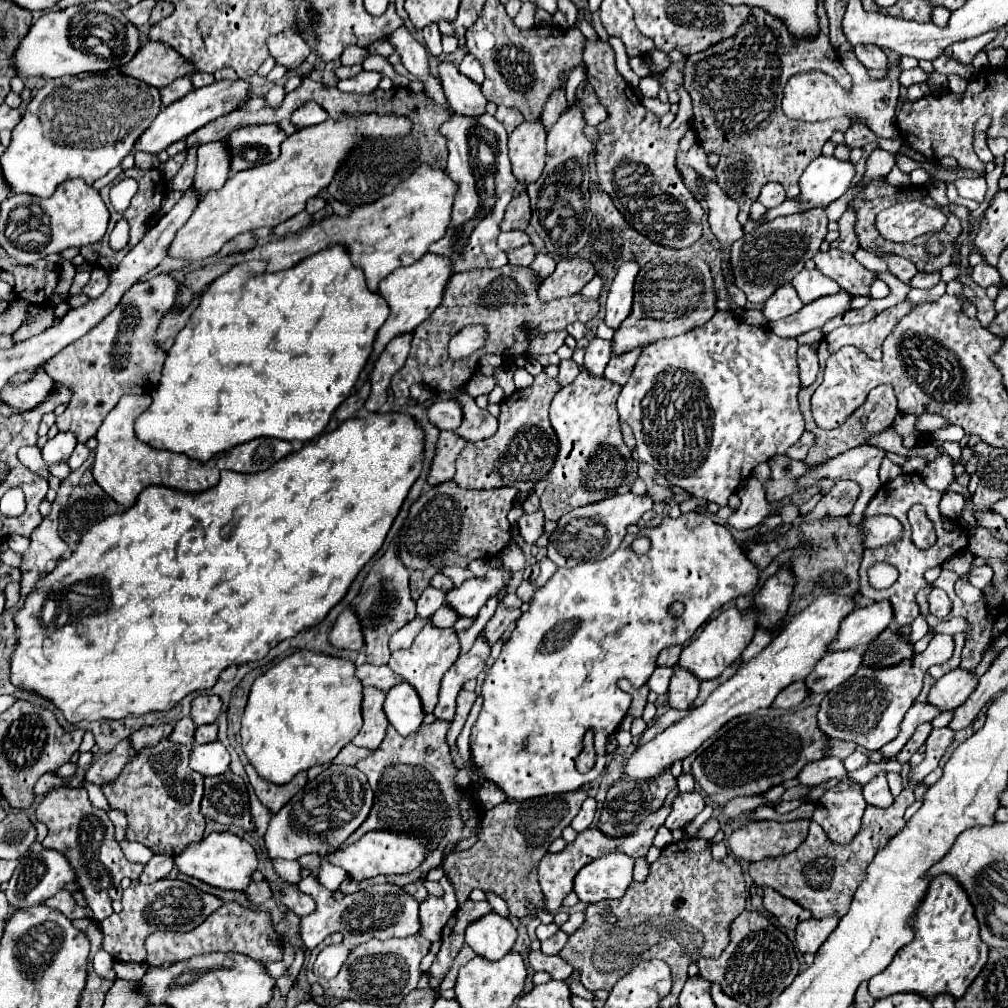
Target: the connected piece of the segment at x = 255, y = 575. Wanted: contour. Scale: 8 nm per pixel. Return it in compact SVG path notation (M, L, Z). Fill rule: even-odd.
M368 413L368 417L352 417L338 425L338 429L330 433L322 433L316 441L306 443L300 451L290 453L286 459L280 459L270 467L270 471L246 475L234 471L222 471L218 485L188 495L184 491L174 491L172 487L146 487L138 495L138 501L122 511L106 517L88 529L76 553L68 559L60 559L44 579L38 581L36 589L28 595L24 607L14 615L14 621L20 629L16 651L12 655L10 681L24 689L34 689L40 695L52 699L58 709L62 709L64 717L70 723L78 723L82 719L122 719L128 713L142 715L148 711L166 711L180 703L182 697L194 691L208 691L218 681L218 675L228 665L242 665L250 661L258 661L266 657L266 653L278 645L280 641L294 637L302 627L310 627L320 623L332 607L336 607L344 595L348 593L352 581L360 573L360 569L378 553L382 547L386 533L390 531L396 515L404 499L408 497L410 487L422 473L424 465L424 439L426 433L418 425L416 417L408 413ZM72 585L102 585L102 593L94 595L78 595ZM48 601L54 601L56 609L50 621L44 619L44 607Z

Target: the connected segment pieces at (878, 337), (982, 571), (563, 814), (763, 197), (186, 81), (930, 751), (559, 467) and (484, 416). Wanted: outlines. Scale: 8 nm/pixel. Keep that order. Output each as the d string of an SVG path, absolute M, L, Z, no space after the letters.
M906 299L898 305L882 311L868 323L854 325L854 327L838 327L838 329L830 331L828 339L824 337L818 347L820 369L824 369L828 355L836 353L844 345L854 345L854 347L862 349L868 357L882 359L882 343L886 341L886 335L890 335L890 331L894 331L894 327L898 325L898 319L908 315L914 307L916 307L916 303Z
M988 565L976 567L976 569L972 571L972 575L970 575L970 585L978 587L978 589L984 589L984 587L992 581L992 577L994 577L992 567L988 567Z
M586 789L544 795L526 801L504 801L482 815L482 827L478 831L478 841L466 851L452 851L444 861L444 873L454 883L458 893L458 903L464 903L472 889L494 891L506 903L512 915L524 917L526 901L542 907L542 891L536 879L536 865L548 853L550 843L560 837L562 829L580 811L582 801L588 797Z
M766 183L762 187L762 193L758 197L758 201L764 205L764 207L778 207L782 201L786 199L786 191L780 183Z
M184 75L184 77L180 77L180 79L176 79L174 83L170 83L168 87L164 87L164 89L160 89L160 95L162 95L162 107L164 105L170 105L170 103L174 103L174 101L178 101L178 99L182 99L186 93L190 93L194 87L192 87L192 83L190 83L190 75Z
M947 726L933 728L930 737L926 739L926 757L924 757L924 761L920 765L914 765L906 773L906 777L910 777L912 781L916 781L916 779L922 781L930 771L934 771L938 767L940 757L944 755L946 749L954 739L954 735L954 731Z
M580 371L580 375L554 397L550 405L550 423L558 435L560 451L554 469L534 487L546 519L558 521L574 507L630 491L632 481L638 475L638 463L634 463L634 455L622 441L616 413L620 389L618 383L612 383L606 377L594 379L590 371Z
M462 393L456 399L460 399L462 411L464 411L464 421L456 429L456 433L460 437L464 437L466 441L482 441L482 439L488 439L496 433L498 419L492 417L486 409L480 409L468 393Z

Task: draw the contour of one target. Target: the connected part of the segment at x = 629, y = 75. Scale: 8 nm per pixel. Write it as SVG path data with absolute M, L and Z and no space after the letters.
M610 37L608 40L611 47L614 49L616 55L616 67L618 72L632 85L633 89L636 89L640 83L640 78L631 70L628 63L628 56L626 53L625 46L620 38Z

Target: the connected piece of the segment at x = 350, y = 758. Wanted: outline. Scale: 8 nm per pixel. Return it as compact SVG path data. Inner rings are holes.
M348 743L346 747L342 747L342 751L336 755L334 763L344 763L344 765L356 765L360 759L364 759L366 755L372 755L370 749L364 747L354 747L352 743Z

